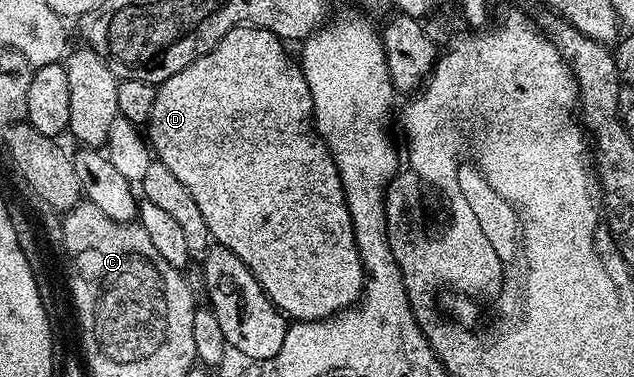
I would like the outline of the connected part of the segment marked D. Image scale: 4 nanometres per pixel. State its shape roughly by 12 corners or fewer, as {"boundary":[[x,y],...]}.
{"boundary":[[232,28],[148,143],[287,320],[357,303],[340,173],[287,44]]}

